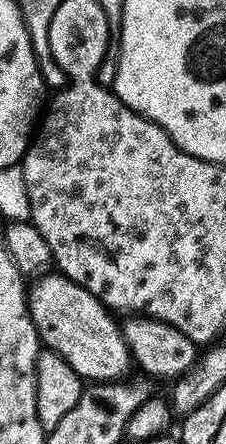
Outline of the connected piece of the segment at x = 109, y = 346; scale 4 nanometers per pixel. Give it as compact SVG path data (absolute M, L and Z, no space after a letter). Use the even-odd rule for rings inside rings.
M44 275L30 286L29 304L40 342L50 352L61 355L61 359L65 359L65 363L69 363L69 367L73 367L73 371L77 371L77 375L82 377L84 382L119 383L128 376L126 373L133 369L133 358L123 338L120 322L118 320L115 322L112 310L102 305L93 295L89 295L85 287L73 283L62 275Z

